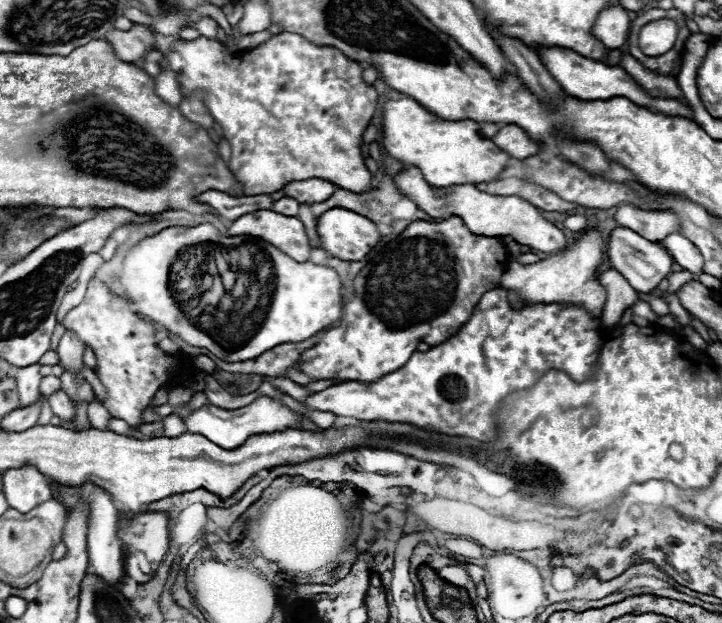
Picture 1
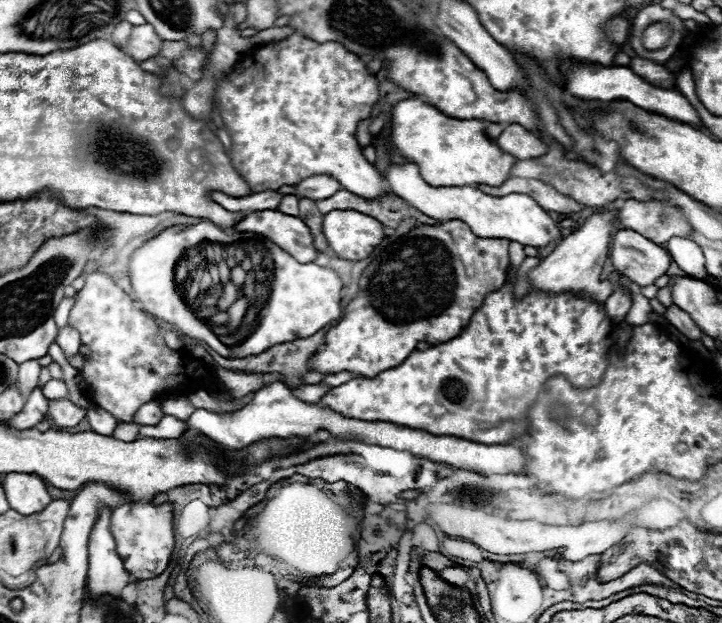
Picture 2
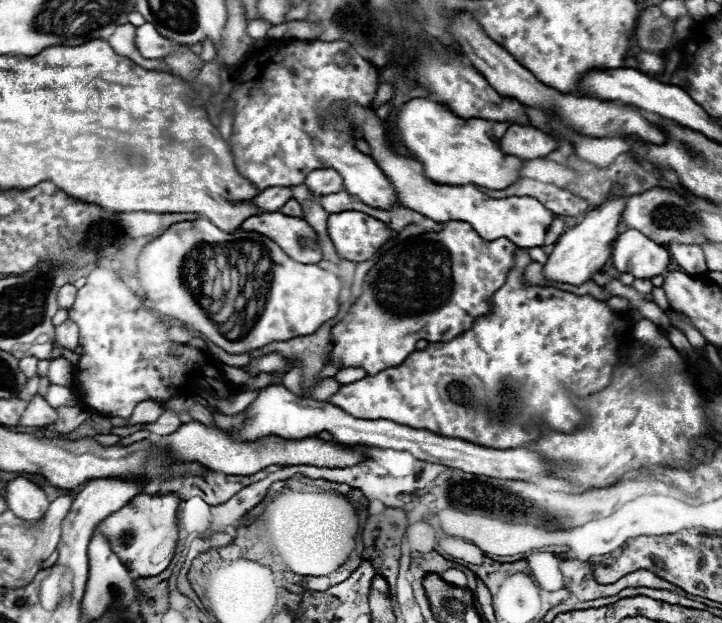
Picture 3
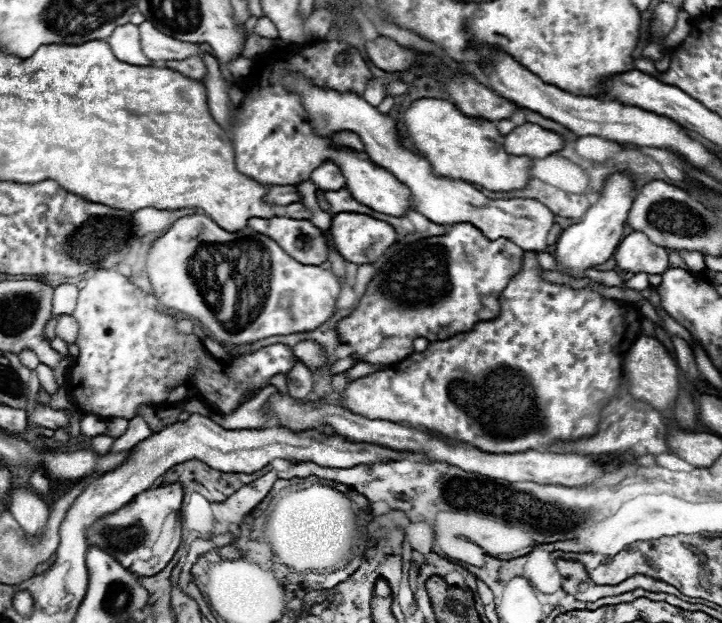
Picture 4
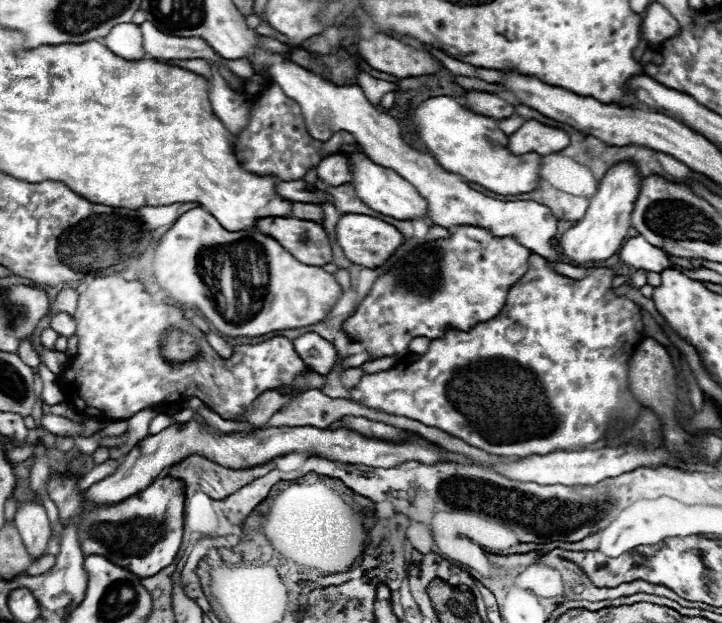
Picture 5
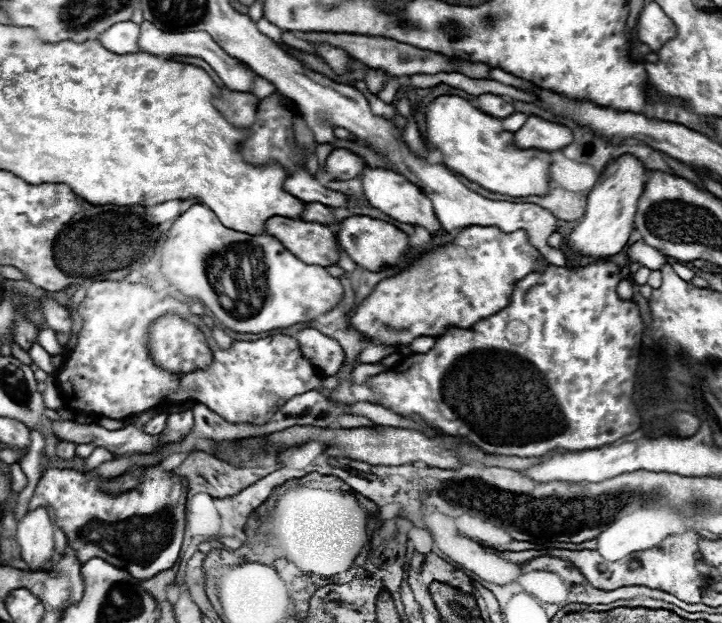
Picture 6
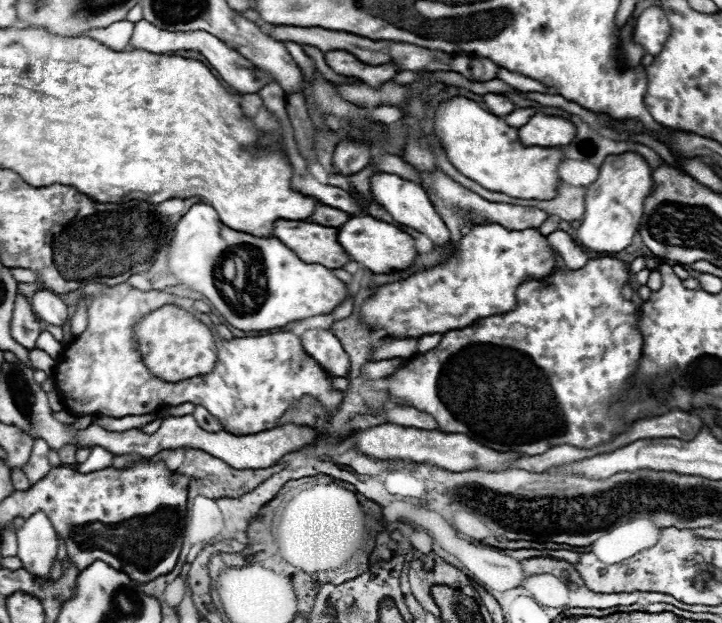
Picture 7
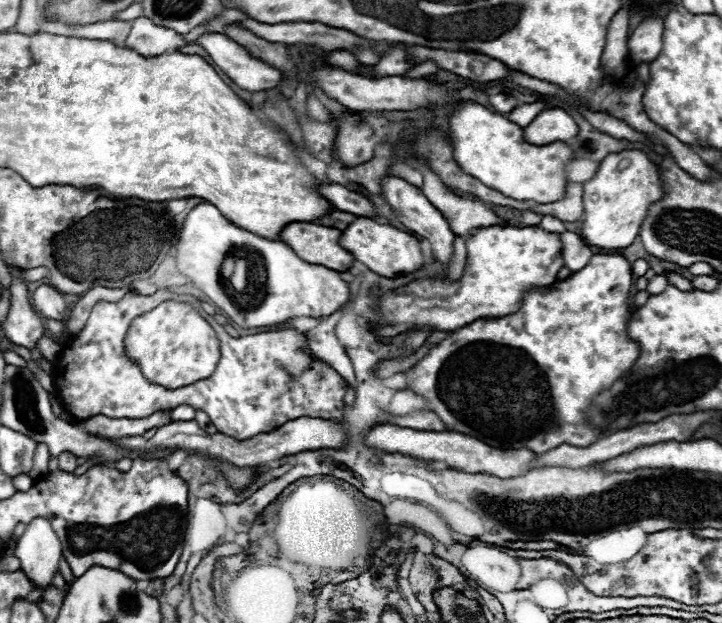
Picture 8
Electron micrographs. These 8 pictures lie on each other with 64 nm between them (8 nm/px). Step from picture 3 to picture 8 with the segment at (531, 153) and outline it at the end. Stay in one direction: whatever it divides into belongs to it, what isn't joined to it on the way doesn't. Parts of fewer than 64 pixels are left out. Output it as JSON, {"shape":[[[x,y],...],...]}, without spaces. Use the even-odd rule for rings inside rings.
{"shape":[[[550,108],[540,112],[526,128],[524,138],[530,144],[546,146],[552,142],[568,142],[578,134],[578,124],[562,108]]]}

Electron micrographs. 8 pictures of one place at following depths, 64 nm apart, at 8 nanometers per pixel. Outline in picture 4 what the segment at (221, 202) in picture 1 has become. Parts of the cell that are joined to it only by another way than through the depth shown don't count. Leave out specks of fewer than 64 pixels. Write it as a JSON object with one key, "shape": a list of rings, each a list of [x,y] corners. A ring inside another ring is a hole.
{"shape":[[[272,186],[270,192],[264,196],[266,202],[276,204],[276,206],[286,206],[292,202],[300,202],[300,194],[298,194],[298,186]]]}

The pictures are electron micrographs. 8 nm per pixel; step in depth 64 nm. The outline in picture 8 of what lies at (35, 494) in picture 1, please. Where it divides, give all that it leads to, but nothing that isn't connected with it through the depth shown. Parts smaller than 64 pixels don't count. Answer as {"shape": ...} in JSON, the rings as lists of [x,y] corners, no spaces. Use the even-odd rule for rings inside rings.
{"shape":[[[44,518],[30,522],[16,544],[14,556],[20,560],[20,570],[30,582],[34,582],[34,586],[48,588],[58,572],[58,562],[62,556],[60,540],[50,522]]]}

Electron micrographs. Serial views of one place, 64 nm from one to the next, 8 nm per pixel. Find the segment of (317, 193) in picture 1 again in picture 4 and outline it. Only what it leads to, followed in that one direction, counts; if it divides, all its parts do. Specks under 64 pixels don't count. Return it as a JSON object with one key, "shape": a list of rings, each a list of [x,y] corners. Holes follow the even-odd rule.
{"shape":[[[324,162],[322,166],[318,166],[318,170],[310,174],[310,178],[320,190],[340,190],[346,186],[346,178],[334,162]]]}

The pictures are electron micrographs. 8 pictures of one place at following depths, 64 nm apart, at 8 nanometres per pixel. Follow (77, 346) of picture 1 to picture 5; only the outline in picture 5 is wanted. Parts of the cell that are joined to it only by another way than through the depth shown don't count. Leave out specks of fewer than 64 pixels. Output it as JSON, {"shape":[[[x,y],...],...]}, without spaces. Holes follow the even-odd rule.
{"shape":[[[58,312],[58,314],[52,314],[50,318],[50,328],[56,330],[60,336],[66,336],[70,338],[74,332],[76,332],[76,322],[70,314],[66,312]]]}

